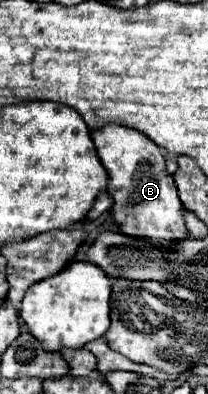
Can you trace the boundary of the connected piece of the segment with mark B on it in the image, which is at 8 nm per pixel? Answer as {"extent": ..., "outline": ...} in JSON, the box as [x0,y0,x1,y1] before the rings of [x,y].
{"extent":[91,125,189,249],"outline":[[[107,125],[91,135],[97,157],[109,177],[105,191],[113,199],[111,215],[119,231],[129,237],[147,239],[147,243],[159,249],[173,249],[177,241],[187,239],[189,231],[183,217],[183,203],[177,195],[173,177],[165,171],[161,149],[139,131],[123,125]]]}

